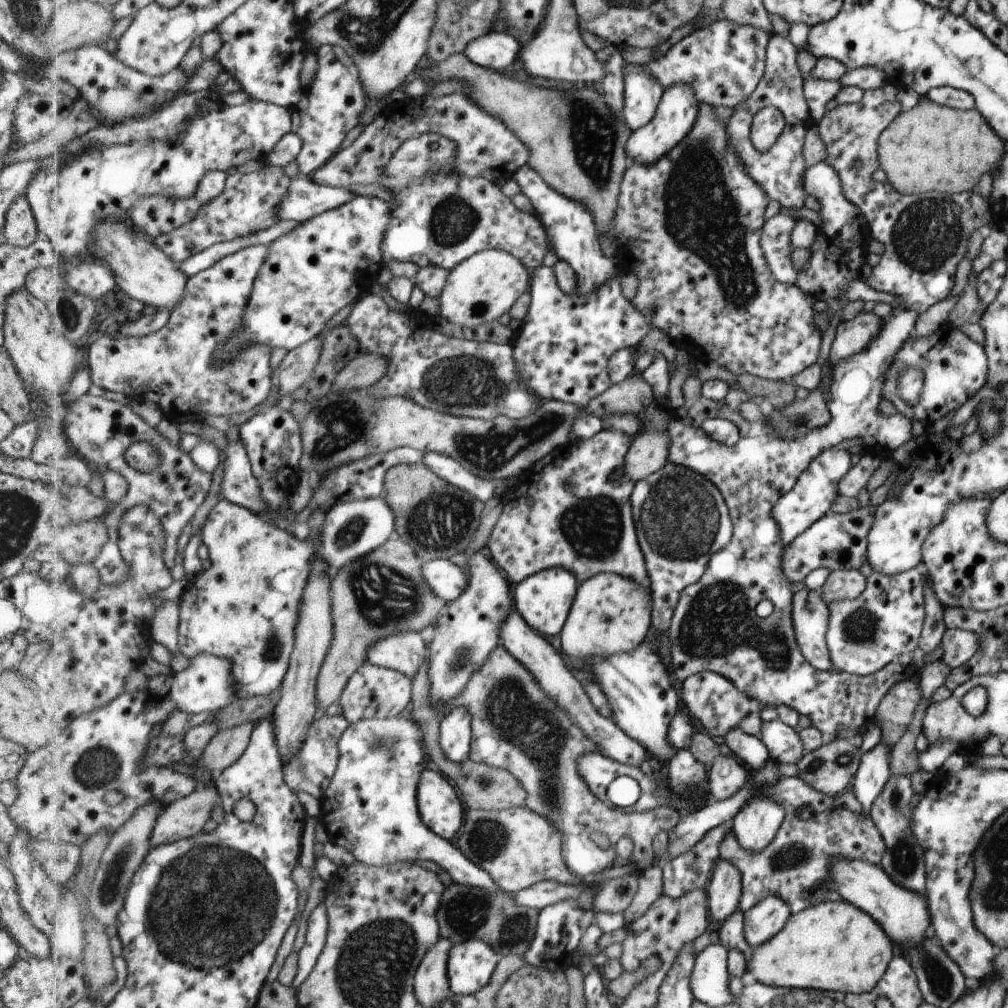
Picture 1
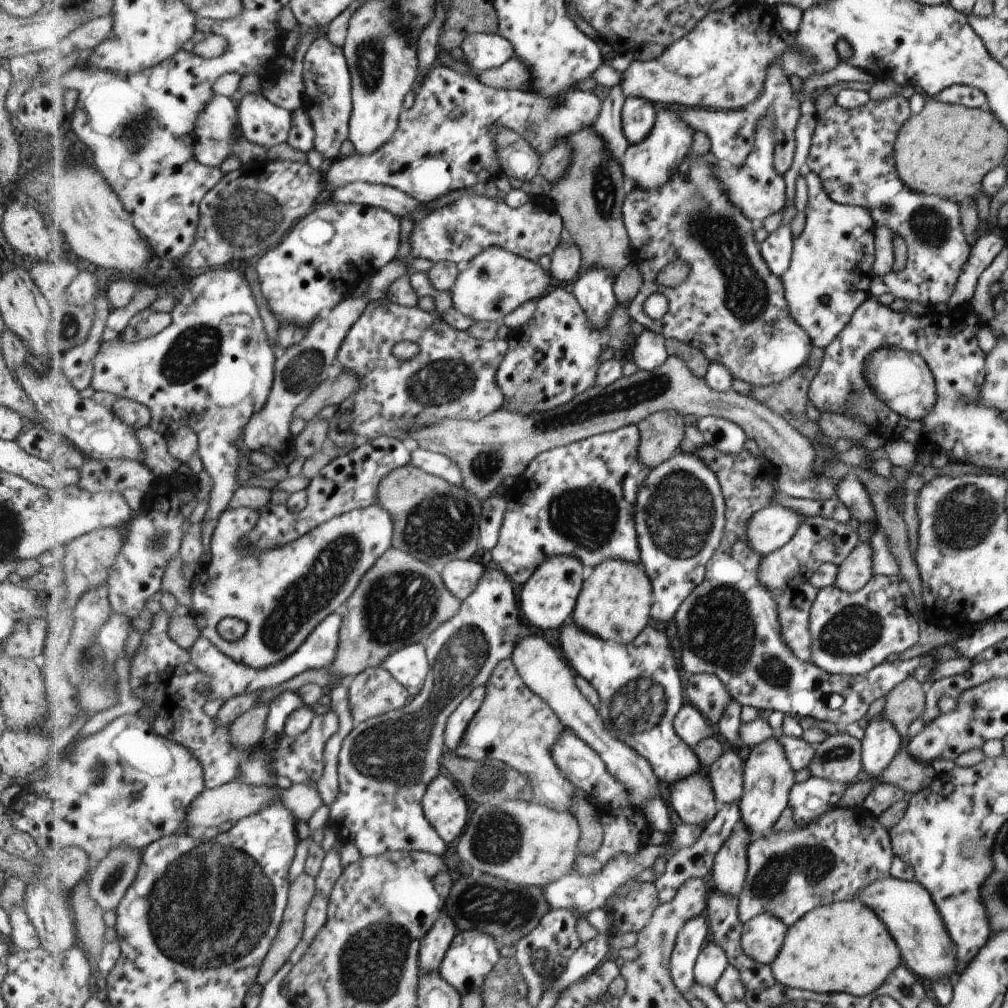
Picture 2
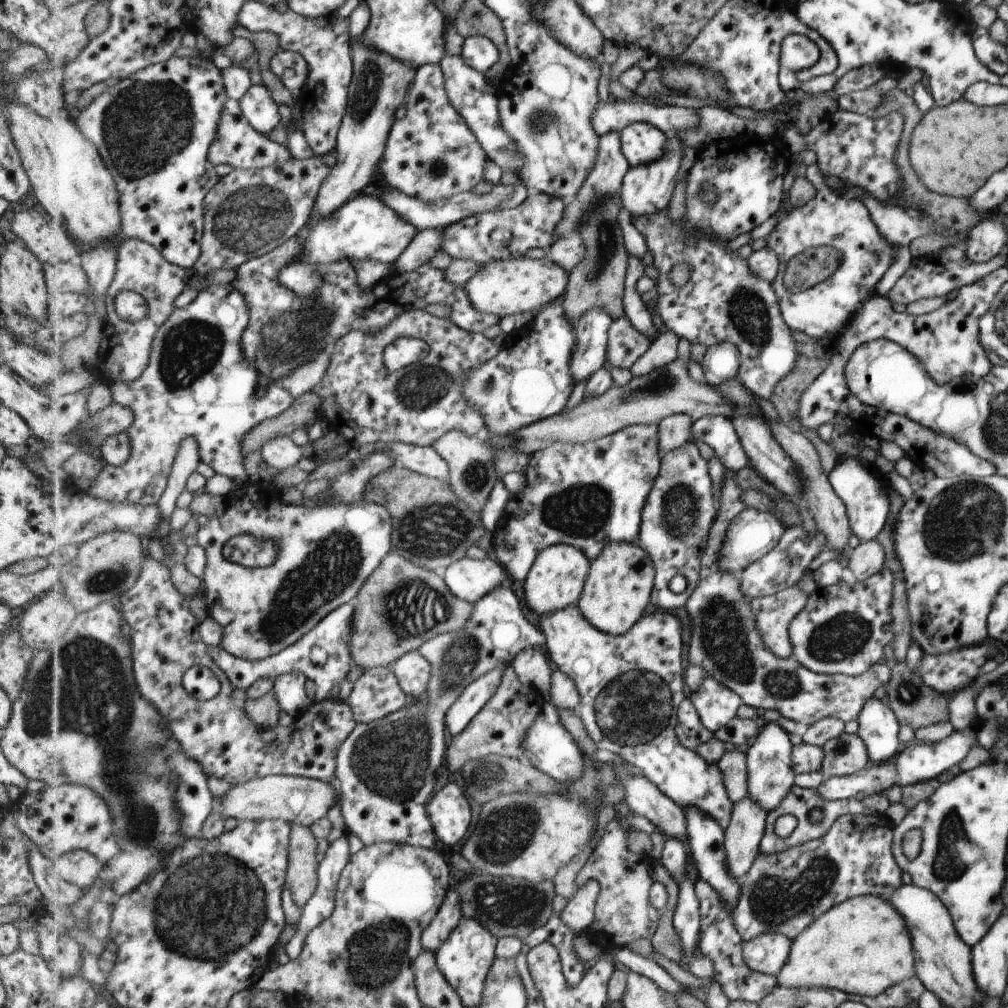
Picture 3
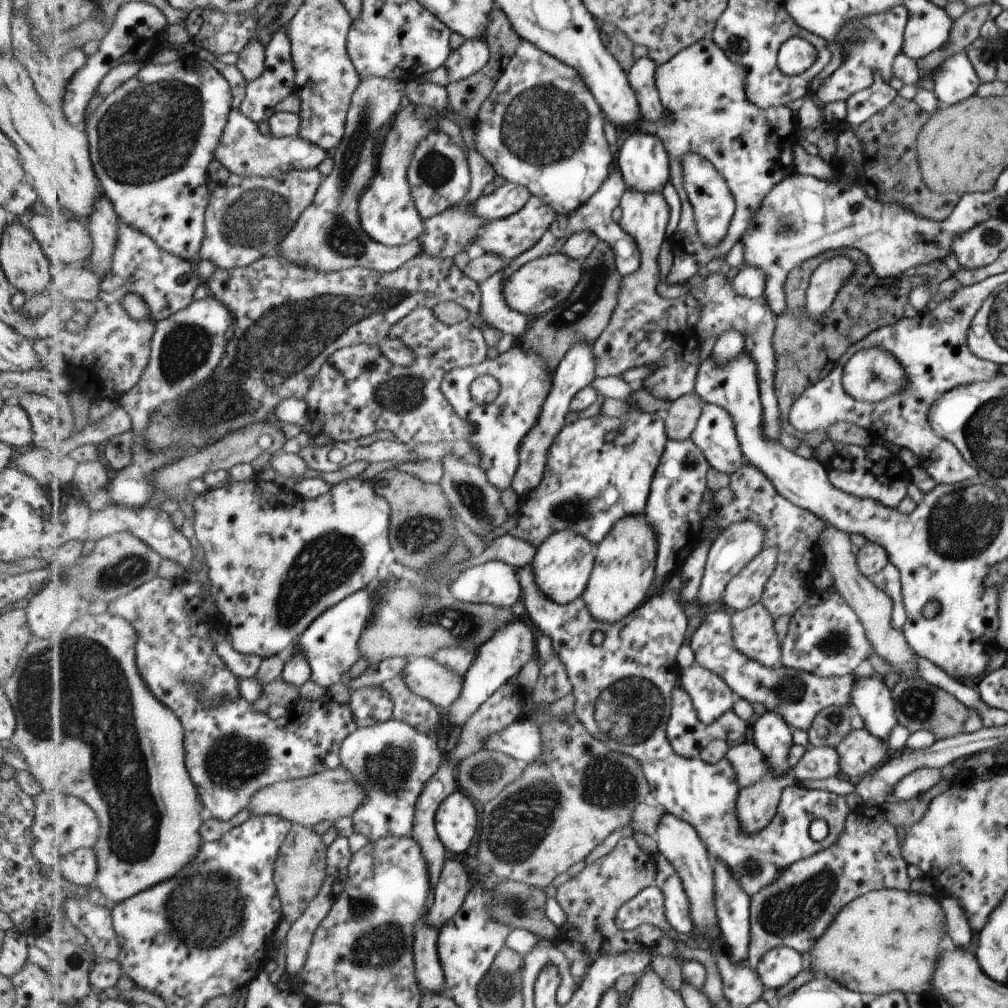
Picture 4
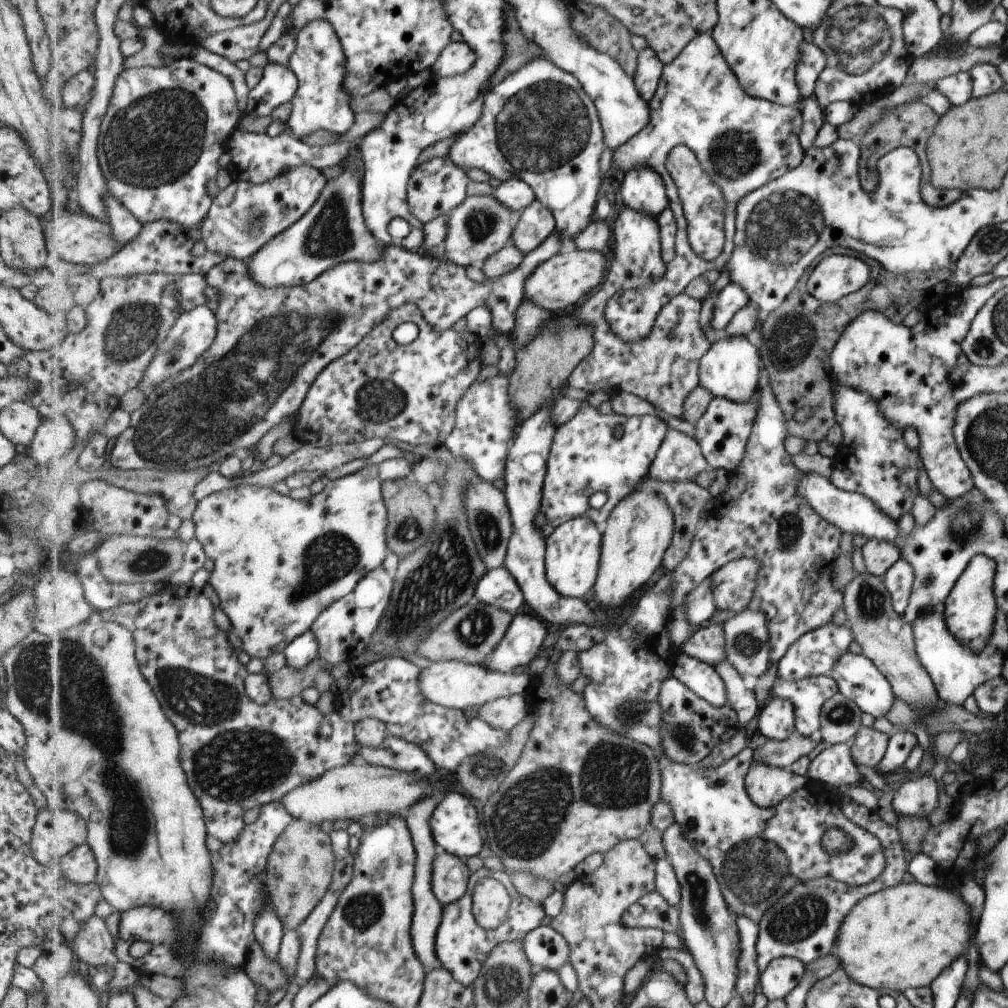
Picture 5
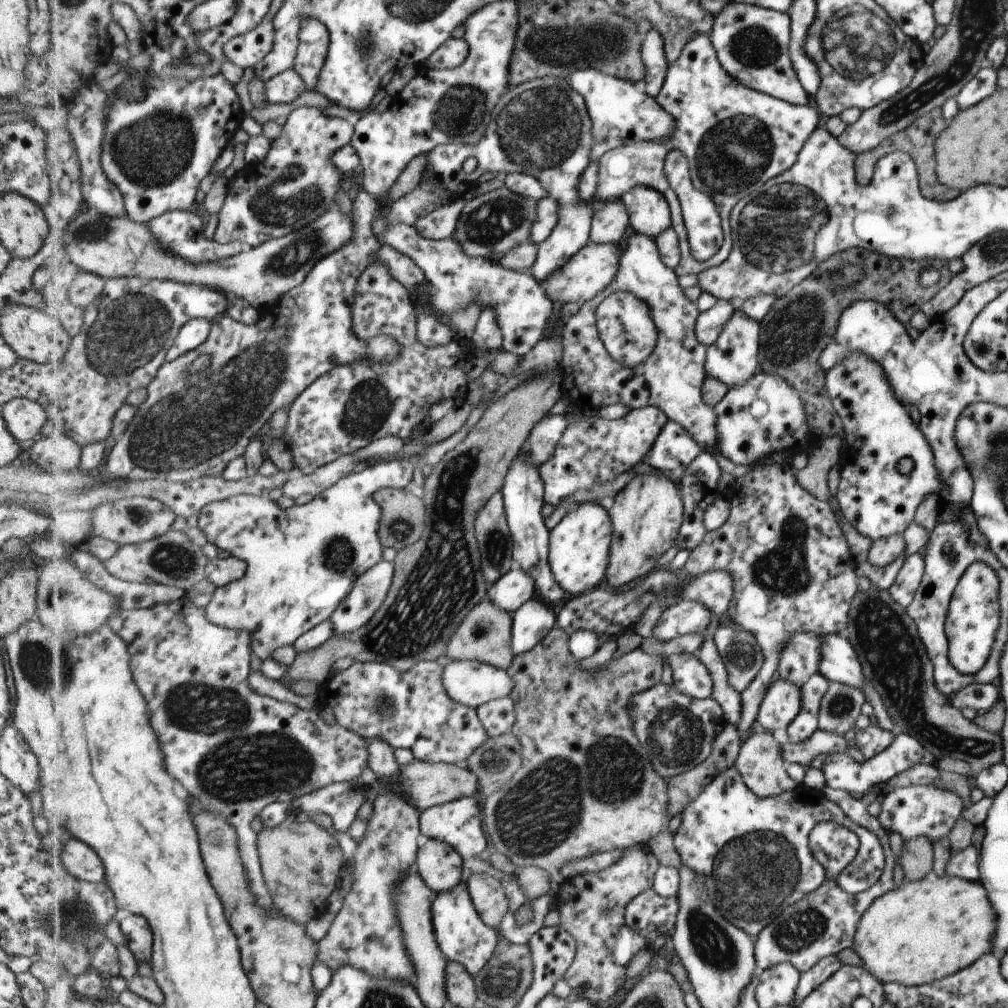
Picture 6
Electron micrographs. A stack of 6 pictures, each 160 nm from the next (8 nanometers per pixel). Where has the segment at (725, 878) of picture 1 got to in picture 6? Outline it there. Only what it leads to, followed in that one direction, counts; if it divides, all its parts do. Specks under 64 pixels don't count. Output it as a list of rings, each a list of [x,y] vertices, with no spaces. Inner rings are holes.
[[[754,728],[754,732],[749,735],[741,744],[733,763],[746,787],[758,797],[774,797],[782,792],[790,791],[799,786],[786,772],[785,759],[780,748],[757,748],[757,744],[777,744],[773,736],[765,729]]]

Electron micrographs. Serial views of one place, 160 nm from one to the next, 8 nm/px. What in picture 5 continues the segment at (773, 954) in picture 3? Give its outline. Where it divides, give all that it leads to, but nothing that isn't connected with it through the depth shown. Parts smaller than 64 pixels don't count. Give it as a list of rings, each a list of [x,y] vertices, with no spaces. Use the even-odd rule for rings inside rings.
[[[793,957],[773,960],[758,976],[757,991],[771,1002],[784,999],[799,984],[804,974],[804,964]]]

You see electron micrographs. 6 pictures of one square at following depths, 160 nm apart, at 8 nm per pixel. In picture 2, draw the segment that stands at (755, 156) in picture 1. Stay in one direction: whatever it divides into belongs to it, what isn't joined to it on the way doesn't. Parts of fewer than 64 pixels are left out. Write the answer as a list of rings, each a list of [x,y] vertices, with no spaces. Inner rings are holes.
[[[775,64],[766,72],[766,84],[762,94],[747,103],[745,107],[734,111],[684,108],[679,114],[687,124],[695,130],[702,131],[710,139],[712,158],[719,166],[740,167],[754,142],[757,122],[761,120],[771,122],[774,169],[779,174],[783,174],[791,166],[791,158],[795,150],[793,130],[799,118],[799,101],[799,96],[792,94],[788,78],[783,74],[782,68],[779,64]]]

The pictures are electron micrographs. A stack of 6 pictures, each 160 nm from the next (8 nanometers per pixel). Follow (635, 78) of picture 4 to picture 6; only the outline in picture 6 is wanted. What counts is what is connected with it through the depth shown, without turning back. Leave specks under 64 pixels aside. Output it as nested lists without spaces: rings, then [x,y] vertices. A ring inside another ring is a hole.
[[[652,27],[645,34],[642,46],[642,58],[646,64],[645,90],[647,94],[655,98],[659,96],[665,84],[668,68],[671,65],[664,49],[664,42],[663,35]]]

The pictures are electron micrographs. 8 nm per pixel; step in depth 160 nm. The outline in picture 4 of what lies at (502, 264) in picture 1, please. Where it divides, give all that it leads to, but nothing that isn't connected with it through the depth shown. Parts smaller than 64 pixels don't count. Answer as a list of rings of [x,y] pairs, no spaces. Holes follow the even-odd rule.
[[[567,253],[544,256],[523,265],[505,283],[503,294],[511,308],[531,319],[538,318],[566,301],[581,282],[584,272],[583,262]]]

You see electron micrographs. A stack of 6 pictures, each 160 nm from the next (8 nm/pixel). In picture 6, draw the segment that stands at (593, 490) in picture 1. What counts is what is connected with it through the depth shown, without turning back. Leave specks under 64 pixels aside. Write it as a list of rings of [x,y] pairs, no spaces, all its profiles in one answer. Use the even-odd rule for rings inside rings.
[[[654,406],[630,410],[627,416],[612,421],[599,415],[589,417],[583,412],[578,422],[567,427],[553,458],[540,468],[546,502],[556,508],[575,490],[591,488],[593,482],[603,484],[615,480],[643,462],[669,420],[663,409]]]

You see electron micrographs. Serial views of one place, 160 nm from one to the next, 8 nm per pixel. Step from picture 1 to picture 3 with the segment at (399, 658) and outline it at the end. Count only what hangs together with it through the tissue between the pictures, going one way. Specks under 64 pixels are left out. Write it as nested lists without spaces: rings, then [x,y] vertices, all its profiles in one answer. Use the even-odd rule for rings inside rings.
[[[411,651],[391,666],[402,689],[415,698],[423,698],[430,685],[433,668],[420,652]]]

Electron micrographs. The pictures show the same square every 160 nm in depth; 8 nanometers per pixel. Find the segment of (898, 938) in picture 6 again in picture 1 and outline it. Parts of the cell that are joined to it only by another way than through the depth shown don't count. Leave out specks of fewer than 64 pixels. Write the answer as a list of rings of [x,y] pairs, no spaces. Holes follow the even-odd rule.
[[[835,900],[816,903],[811,907],[805,908],[802,912],[790,914],[789,919],[785,923],[785,927],[774,939],[767,940],[767,943],[763,944],[762,947],[753,948],[751,958],[746,961],[746,971],[753,975],[755,981],[765,984],[765,986],[773,986],[775,988],[781,987],[783,990],[809,989],[818,991],[838,991],[840,994],[870,992],[871,988],[876,987],[878,981],[885,975],[890,965],[891,956],[893,956],[893,946],[891,946],[891,942],[887,940],[887,936],[885,936],[881,930],[881,926],[879,926],[873,918],[867,916],[861,909],[851,906],[851,904],[846,901]]]

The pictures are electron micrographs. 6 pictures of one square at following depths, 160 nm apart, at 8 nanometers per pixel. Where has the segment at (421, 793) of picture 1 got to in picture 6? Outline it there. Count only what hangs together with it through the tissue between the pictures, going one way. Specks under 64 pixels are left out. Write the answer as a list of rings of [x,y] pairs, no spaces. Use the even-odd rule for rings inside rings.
[[[465,797],[423,811],[420,824],[423,838],[446,842],[466,859],[471,856],[478,857],[489,846],[485,830],[483,830],[483,819],[484,814],[481,814],[479,804],[473,798]]]

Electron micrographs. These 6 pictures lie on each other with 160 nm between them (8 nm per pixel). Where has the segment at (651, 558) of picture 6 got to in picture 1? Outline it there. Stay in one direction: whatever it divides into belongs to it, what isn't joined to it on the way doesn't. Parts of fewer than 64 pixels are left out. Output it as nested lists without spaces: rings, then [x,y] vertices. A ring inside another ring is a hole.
[[[603,572],[578,586],[574,607],[561,634],[562,651],[568,658],[589,662],[633,652],[645,642],[651,628],[652,598],[631,578]]]

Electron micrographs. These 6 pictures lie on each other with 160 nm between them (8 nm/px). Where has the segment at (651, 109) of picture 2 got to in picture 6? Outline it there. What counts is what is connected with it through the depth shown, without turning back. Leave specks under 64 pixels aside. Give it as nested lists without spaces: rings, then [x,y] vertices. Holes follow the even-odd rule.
[[[639,185],[624,194],[621,199],[628,208],[633,232],[656,240],[672,227],[670,204],[666,196],[657,189]]]

